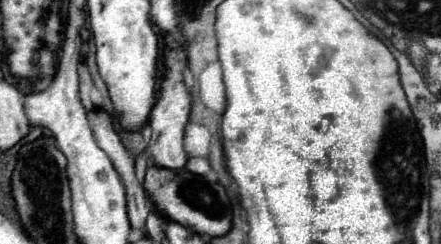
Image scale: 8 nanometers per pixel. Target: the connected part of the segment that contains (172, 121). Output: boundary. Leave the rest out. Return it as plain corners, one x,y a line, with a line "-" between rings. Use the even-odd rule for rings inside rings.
174,47
166,49
166,67
168,67
168,77
162,81
162,93
160,93
160,101
156,103
152,115
150,115
150,127
152,127
152,139
148,143
148,155
152,159
152,163
156,167
162,169
182,169
188,161
182,141
184,141
184,129
188,125
190,119
190,107
192,107
192,99
190,93
184,85
182,79
182,61
180,55

